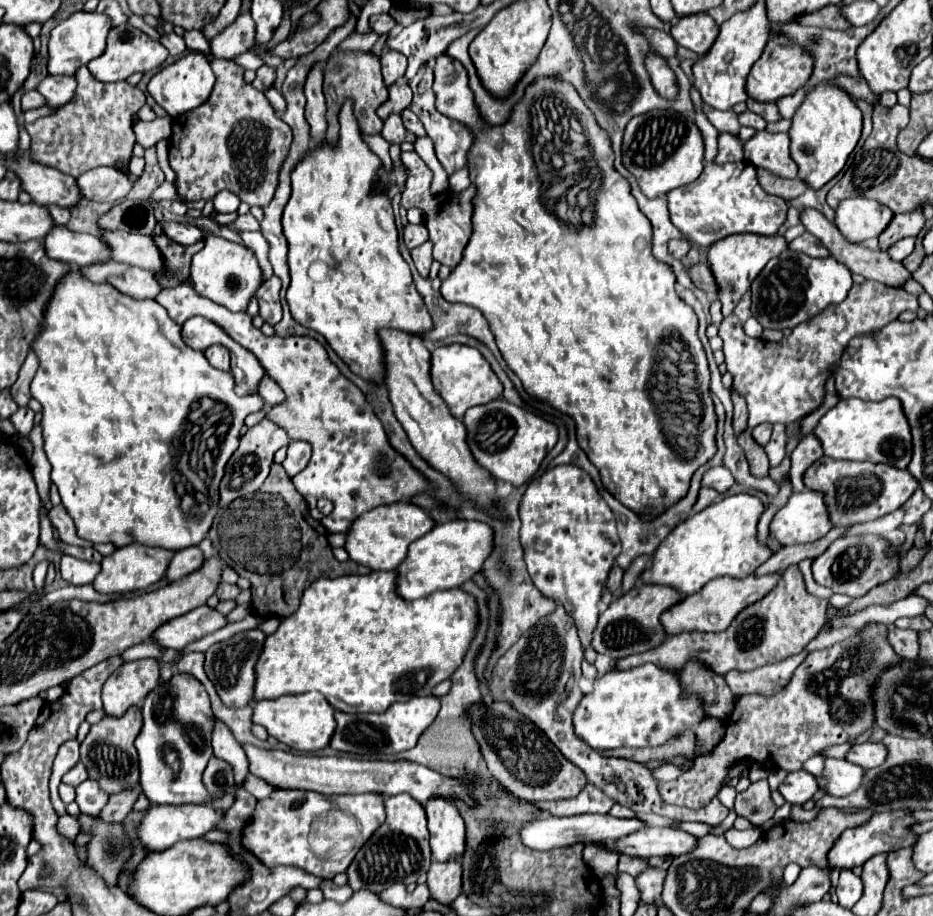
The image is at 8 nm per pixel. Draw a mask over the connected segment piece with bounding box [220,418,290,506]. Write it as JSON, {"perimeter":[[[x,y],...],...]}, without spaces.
{"perimeter":[[[264,418],[260,424],[248,428],[248,432],[240,438],[240,448],[232,454],[232,458],[226,464],[226,474],[220,482],[220,506],[228,506],[232,500],[260,490],[262,482],[266,480],[266,476],[270,472],[270,464],[274,460],[276,450],[288,442],[290,442],[288,434],[268,418]]]}

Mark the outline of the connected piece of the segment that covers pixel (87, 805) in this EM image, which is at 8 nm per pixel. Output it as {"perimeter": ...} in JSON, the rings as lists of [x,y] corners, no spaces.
{"perimeter":[[[84,780],[76,788],[76,804],[80,806],[82,814],[96,816],[104,808],[106,802],[108,802],[108,794],[104,790],[100,790],[98,782],[94,782],[94,780]]]}

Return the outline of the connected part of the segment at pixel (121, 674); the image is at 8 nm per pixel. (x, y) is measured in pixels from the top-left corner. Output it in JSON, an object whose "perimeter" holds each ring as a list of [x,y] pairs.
{"perimeter":[[[152,658],[124,662],[102,688],[102,704],[106,716],[120,718],[128,708],[140,708],[144,698],[158,686],[158,678],[158,662]]]}

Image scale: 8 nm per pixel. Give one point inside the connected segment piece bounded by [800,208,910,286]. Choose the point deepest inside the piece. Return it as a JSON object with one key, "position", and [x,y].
{"position":[876,265]}

